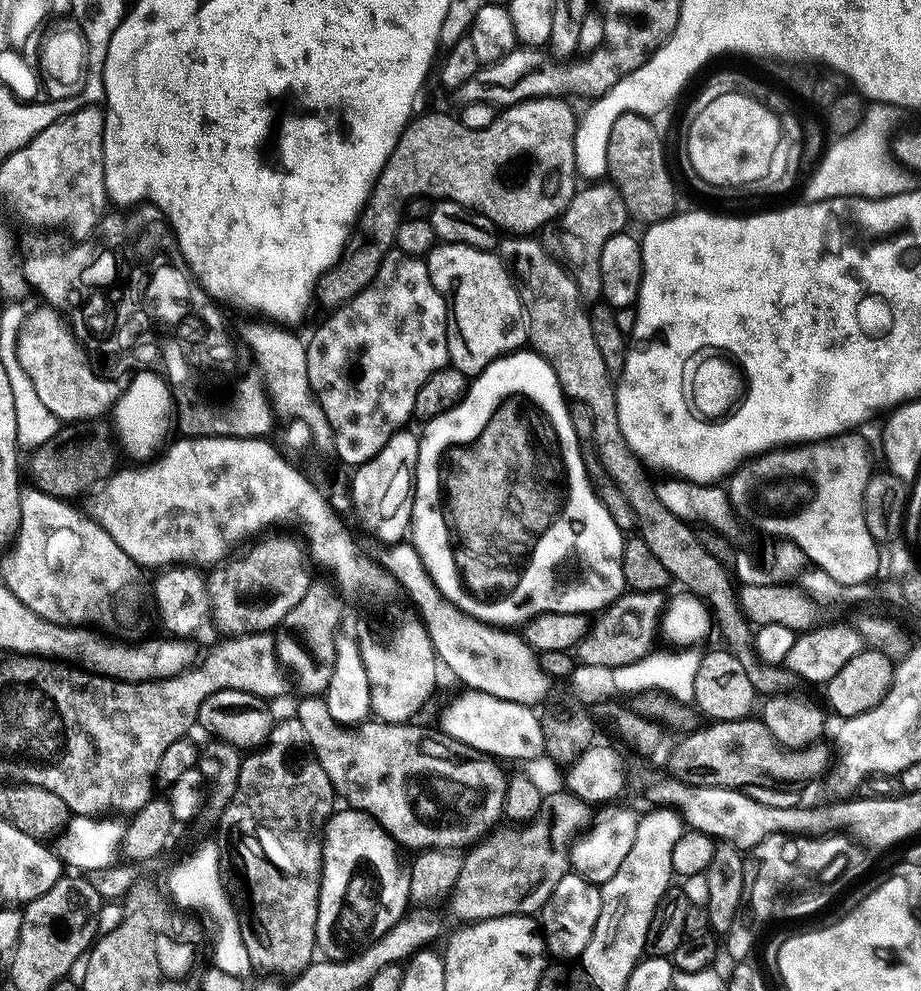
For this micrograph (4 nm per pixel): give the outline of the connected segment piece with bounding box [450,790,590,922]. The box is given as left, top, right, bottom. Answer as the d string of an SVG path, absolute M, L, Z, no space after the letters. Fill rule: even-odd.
M566 790L561 792L548 792L545 795L543 802L540 804L540 815L535 820L525 823L517 832L512 832L509 836L500 836L495 840L495 835L489 834L483 840L471 845L467 849L464 856L464 865L462 866L462 874L458 874L458 882L453 886L450 893L450 901L452 900L452 912L460 919L460 922L479 922L481 920L489 920L490 918L498 918L499 916L532 916L539 913L540 909L544 907L545 902L550 898L552 893L553 882L561 880L566 871L566 857L569 855L569 847L572 844L574 837L589 823L590 815L589 805L585 804L583 800L577 799Z

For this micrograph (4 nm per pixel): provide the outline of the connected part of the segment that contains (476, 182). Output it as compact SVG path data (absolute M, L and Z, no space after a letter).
M544 94L541 96L544 96L541 100L525 98L521 104L507 105L507 107L497 115L496 120L492 121L490 126L486 129L468 129L455 115L443 116L440 112L428 112L425 116L417 115L415 118L409 120L404 128L403 134L398 138L398 142L394 146L394 150L390 154L386 166L382 166L382 170L376 179L376 184L372 187L372 193L370 193L367 202L364 204L364 210L360 213L360 219L352 235L348 237L348 243L344 245L343 252L341 252L339 258L336 259L335 266L323 272L320 276L320 281L316 283L314 296L318 304L320 300L322 307L328 308L327 310L335 310L342 307L343 304L349 304L362 290L366 290L366 286L372 284L372 279L378 274L378 270L382 266L385 256L393 251L396 243L398 217L405 211L408 201L416 196L427 196L433 201L449 200L450 202L458 202L462 206L472 208L478 214L490 218L490 222L494 222L497 229L503 230L508 234L536 234L536 231L538 231L543 224L550 223L552 219L553 223L557 218L563 216L578 191L578 183L576 184L576 180L578 181L578 173L576 171L576 126L578 116L577 113L572 113L571 106L564 101L567 99L557 98L552 94Z

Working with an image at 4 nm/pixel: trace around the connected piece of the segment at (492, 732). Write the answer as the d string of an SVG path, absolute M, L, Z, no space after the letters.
M467 695L455 702L453 718L444 722L444 730L450 735L447 737L488 758L501 756L504 760L532 760L535 756L545 755L541 717L529 705L506 702L493 696L477 698Z

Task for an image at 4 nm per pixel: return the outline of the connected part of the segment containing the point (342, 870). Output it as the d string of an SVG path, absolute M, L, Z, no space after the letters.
M345 807L343 811L333 811L322 833L324 861L320 871L316 943L319 951L330 960L345 959L382 934L386 934L386 930L390 930L394 922L403 918L410 907L410 882L405 865L400 865L396 841L373 816L367 816L366 813L349 807Z

